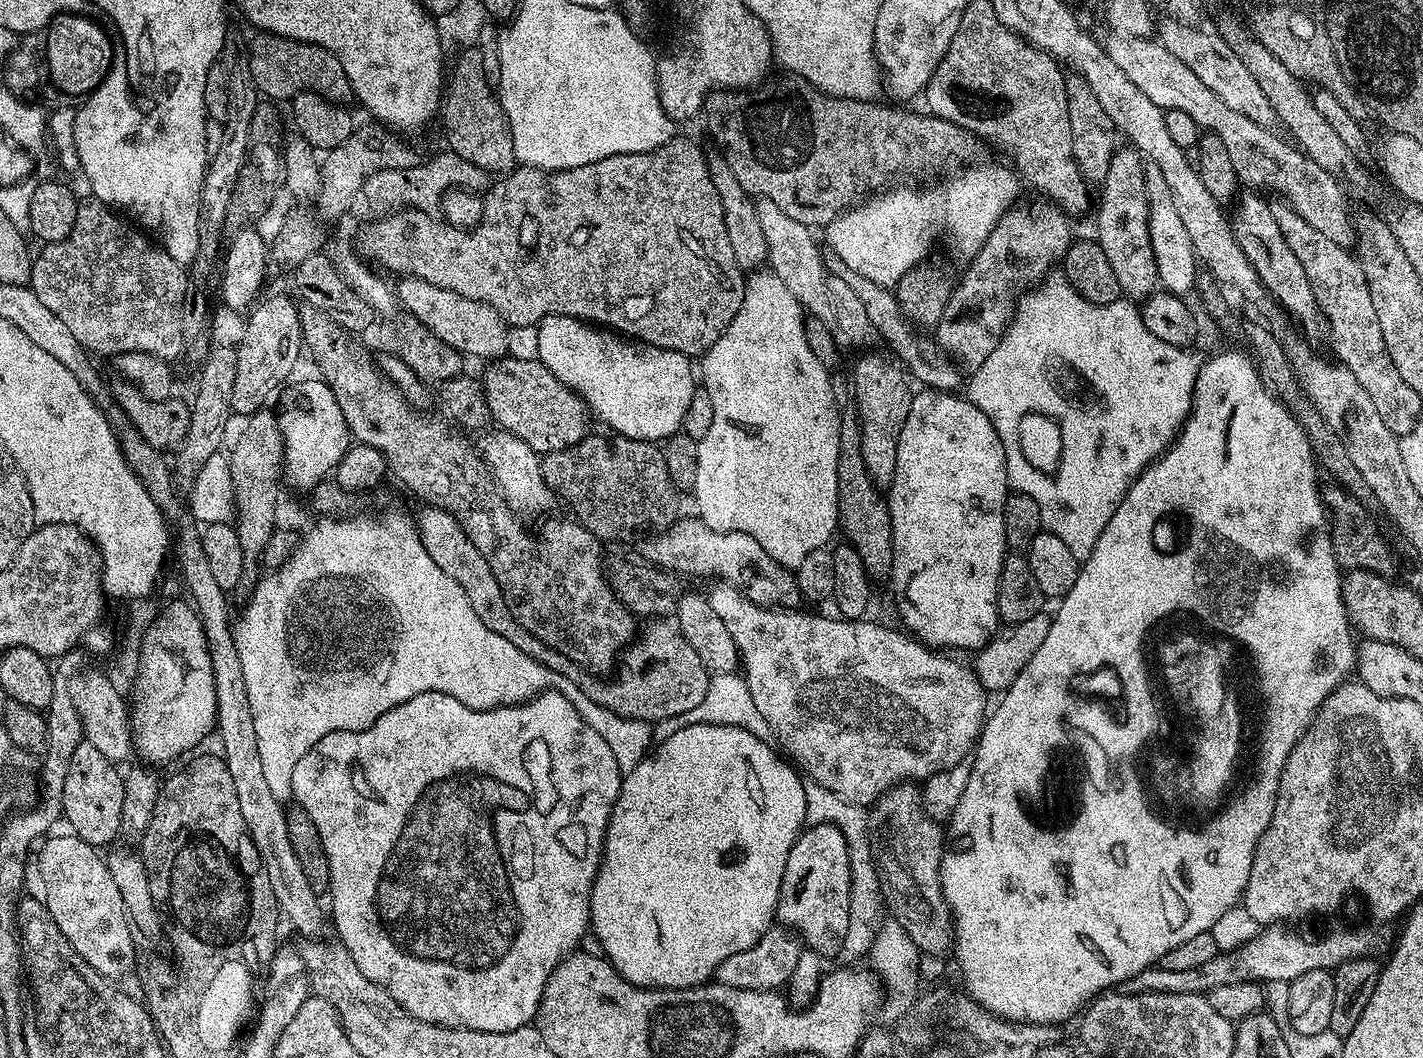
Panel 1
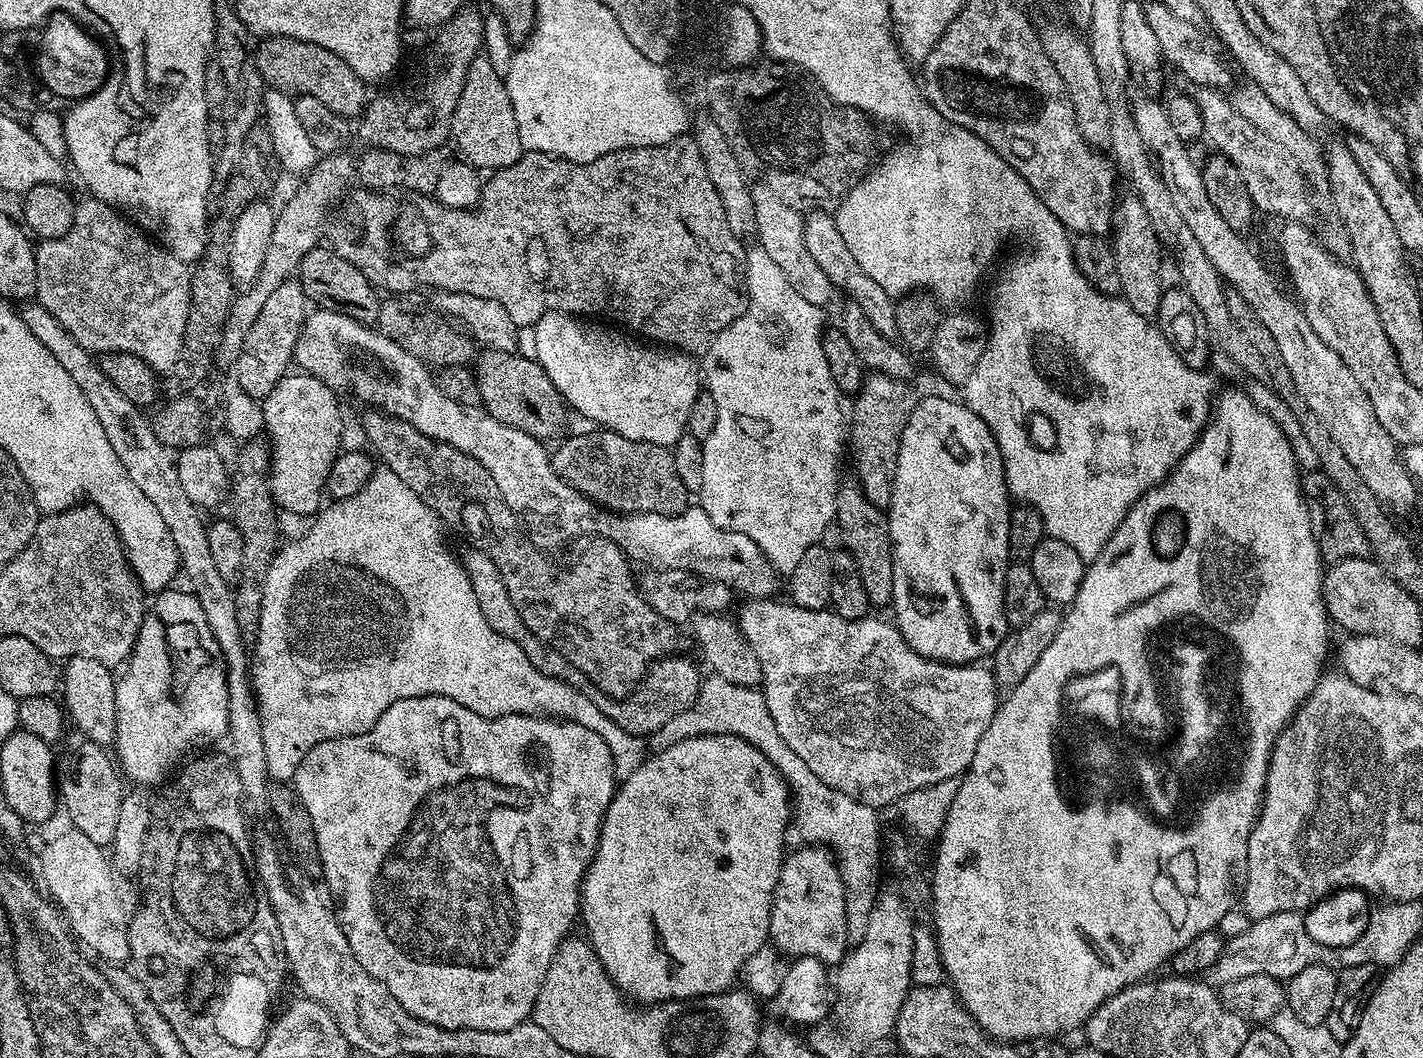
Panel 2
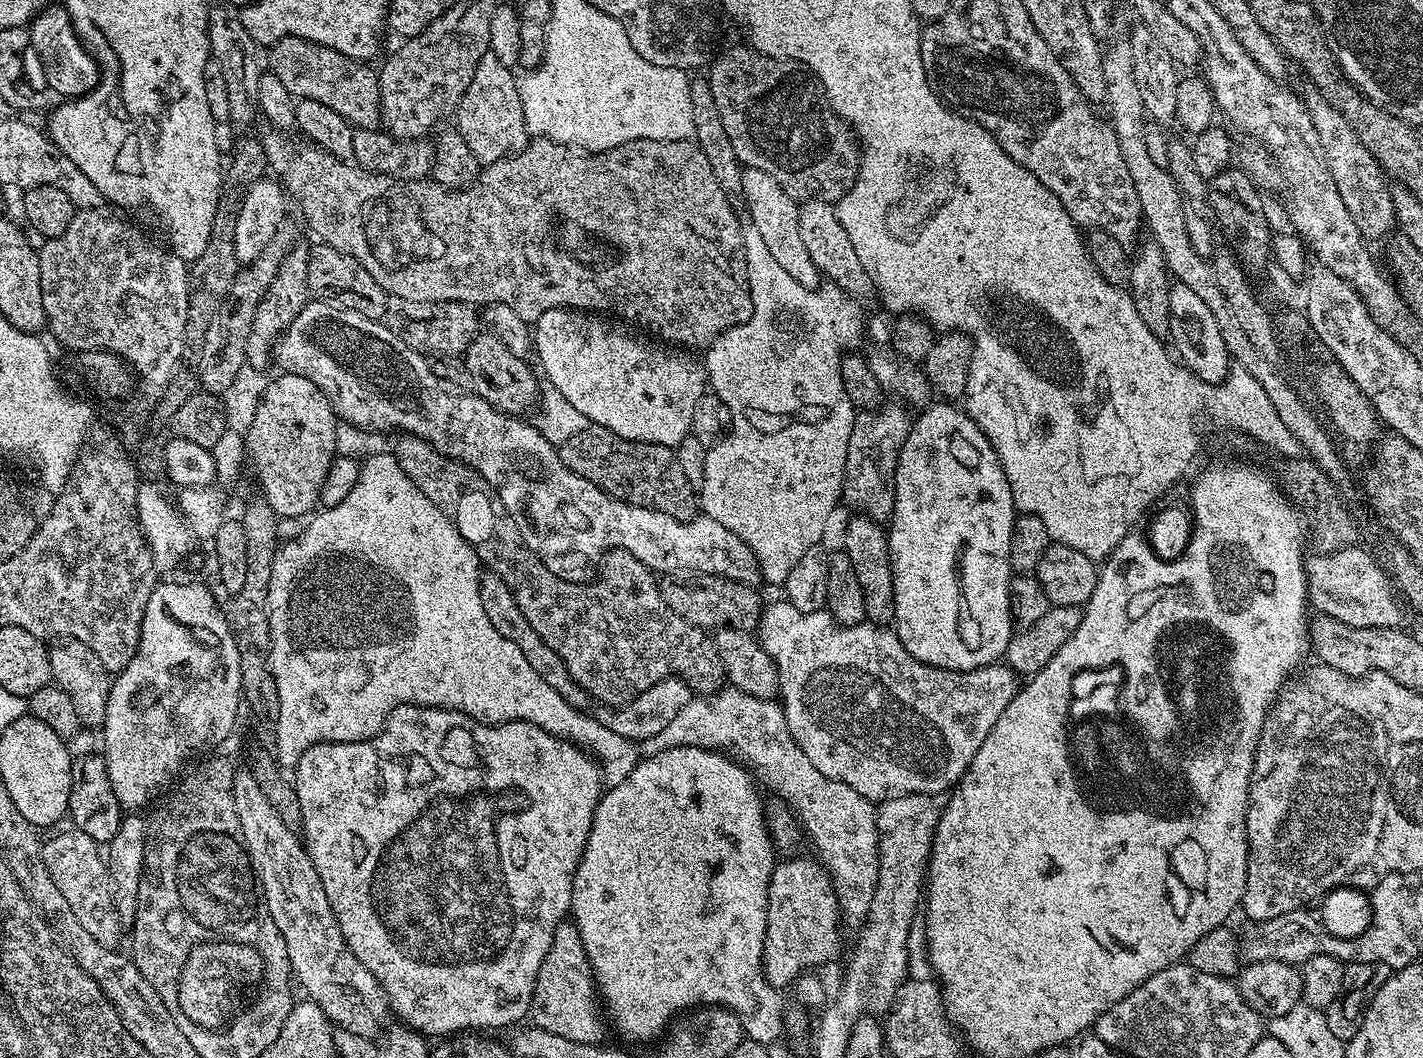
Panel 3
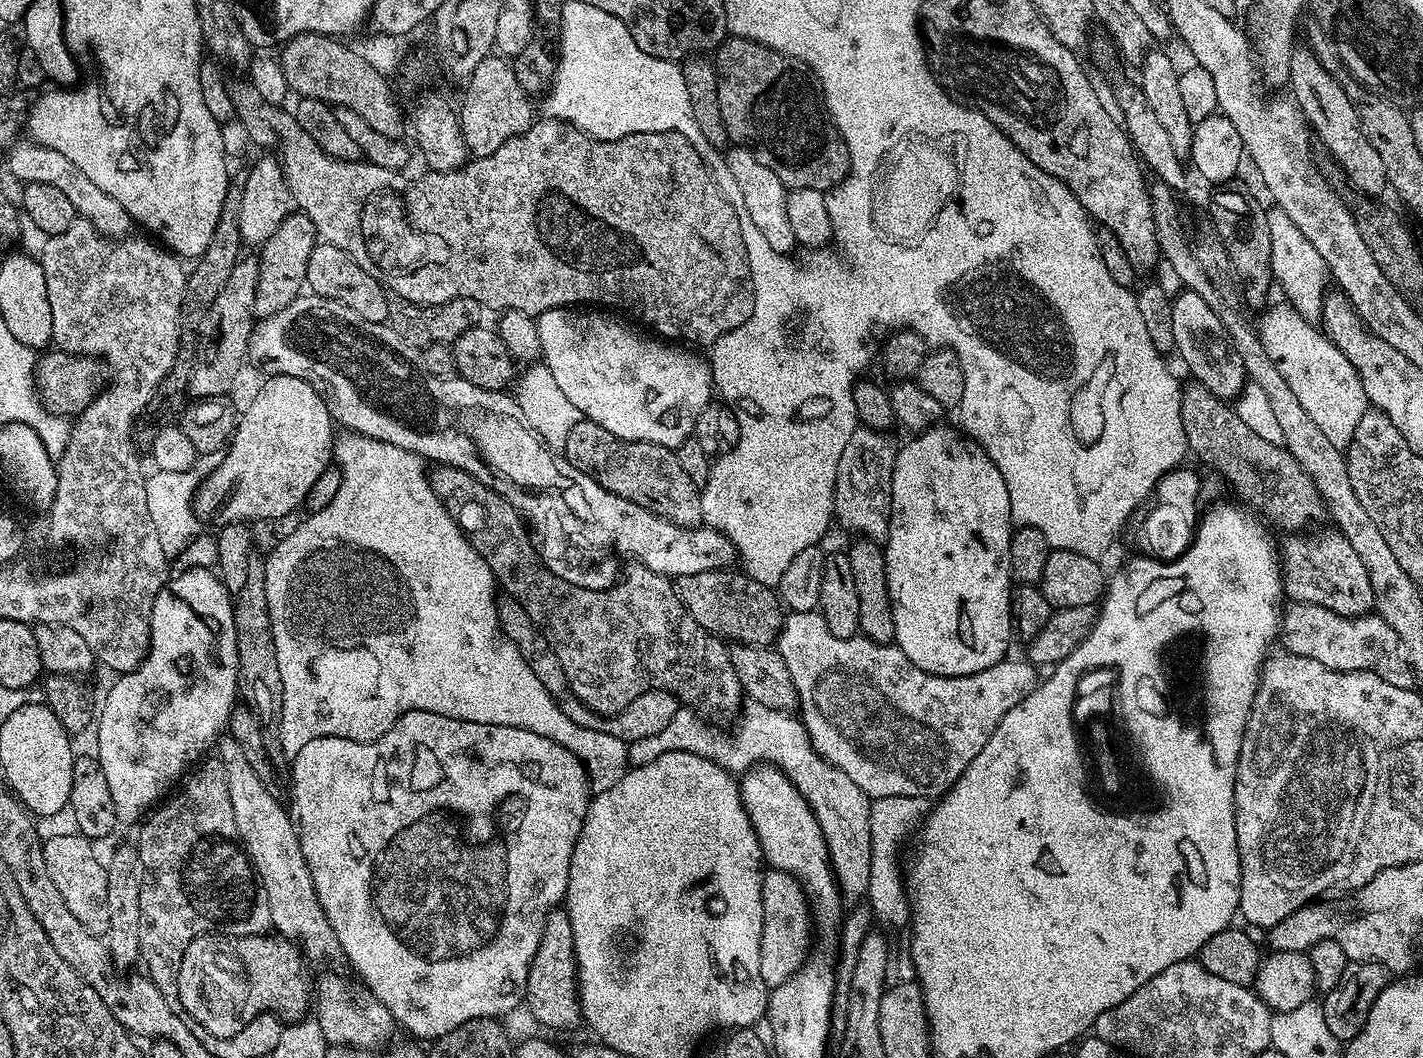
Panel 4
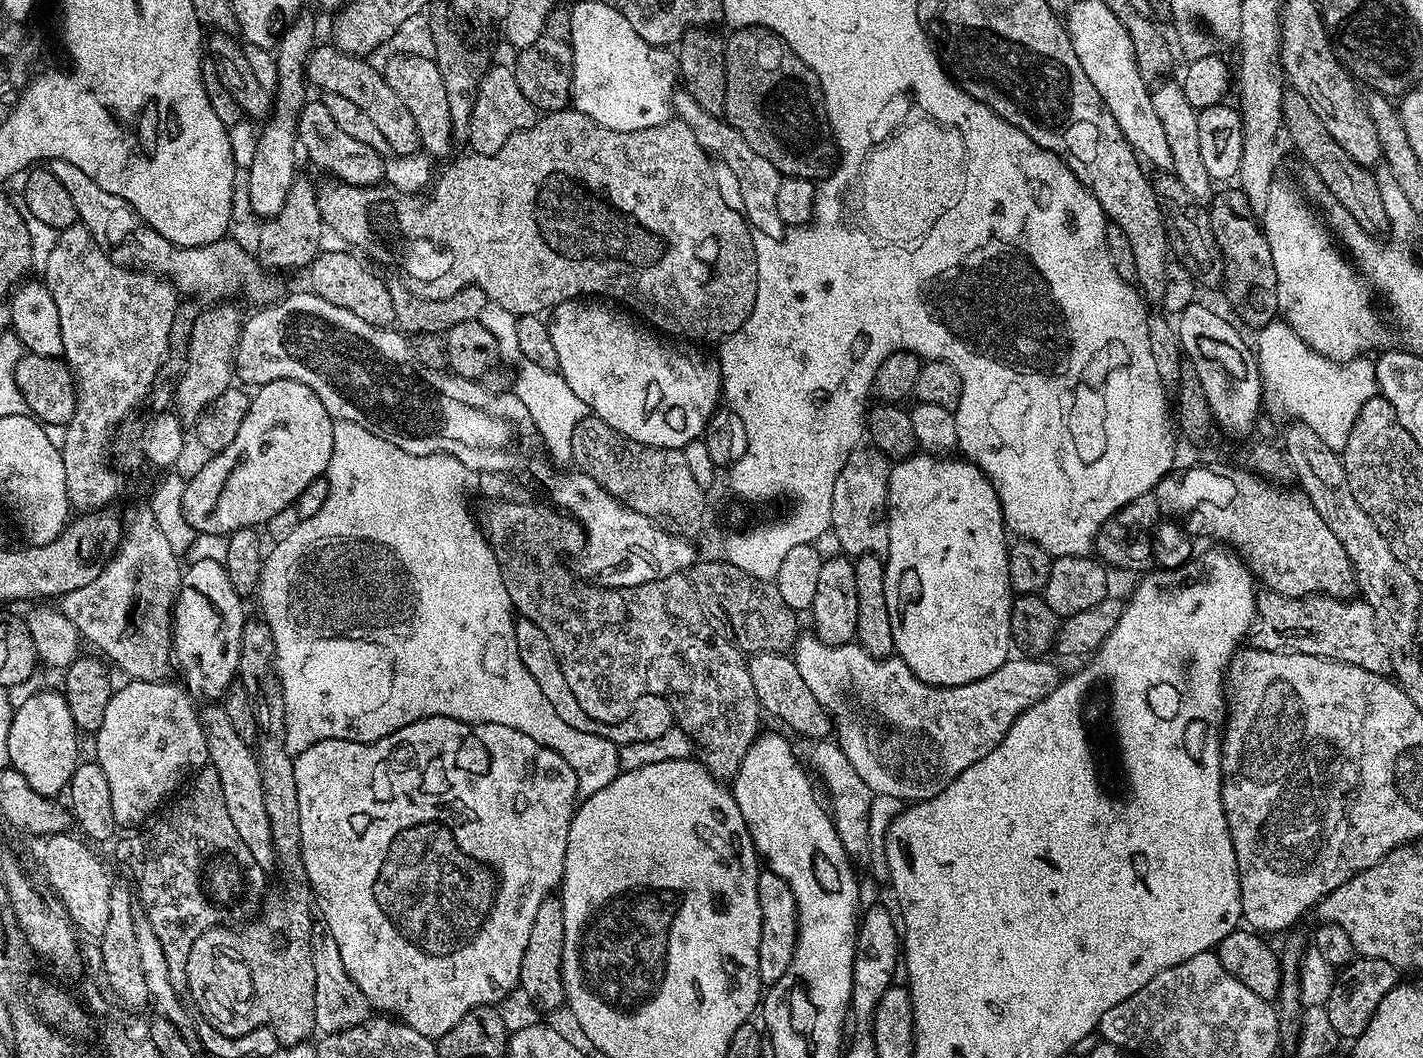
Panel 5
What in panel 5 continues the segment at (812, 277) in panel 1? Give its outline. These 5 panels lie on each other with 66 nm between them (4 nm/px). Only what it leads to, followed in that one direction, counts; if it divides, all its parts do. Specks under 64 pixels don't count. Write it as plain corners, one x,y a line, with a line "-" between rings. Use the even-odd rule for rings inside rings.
680,90
675,93
674,112
679,119
689,124
694,130
694,138
698,138
698,142
704,147
709,157
717,161
720,159
732,171
732,176
736,179
737,186
740,187
741,205
739,204
739,207
749,225
761,237
779,240
786,231
782,218
778,218
778,186
782,179
780,171
770,162
766,162
766,158
754,154
754,150
746,146
738,130
731,128
723,119
706,114
706,110
702,110
702,106
698,106
698,102
694,102
694,98
688,92

